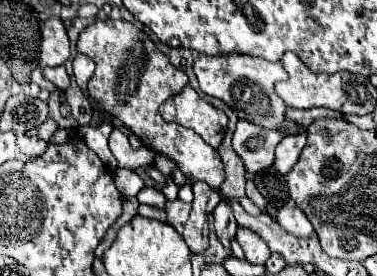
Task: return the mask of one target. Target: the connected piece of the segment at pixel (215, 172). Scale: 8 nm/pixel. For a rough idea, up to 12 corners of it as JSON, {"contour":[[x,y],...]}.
{"contour":[[94,20],[76,48],[88,96],[190,184],[222,186],[218,152],[160,104],[188,86],[144,30]]}

